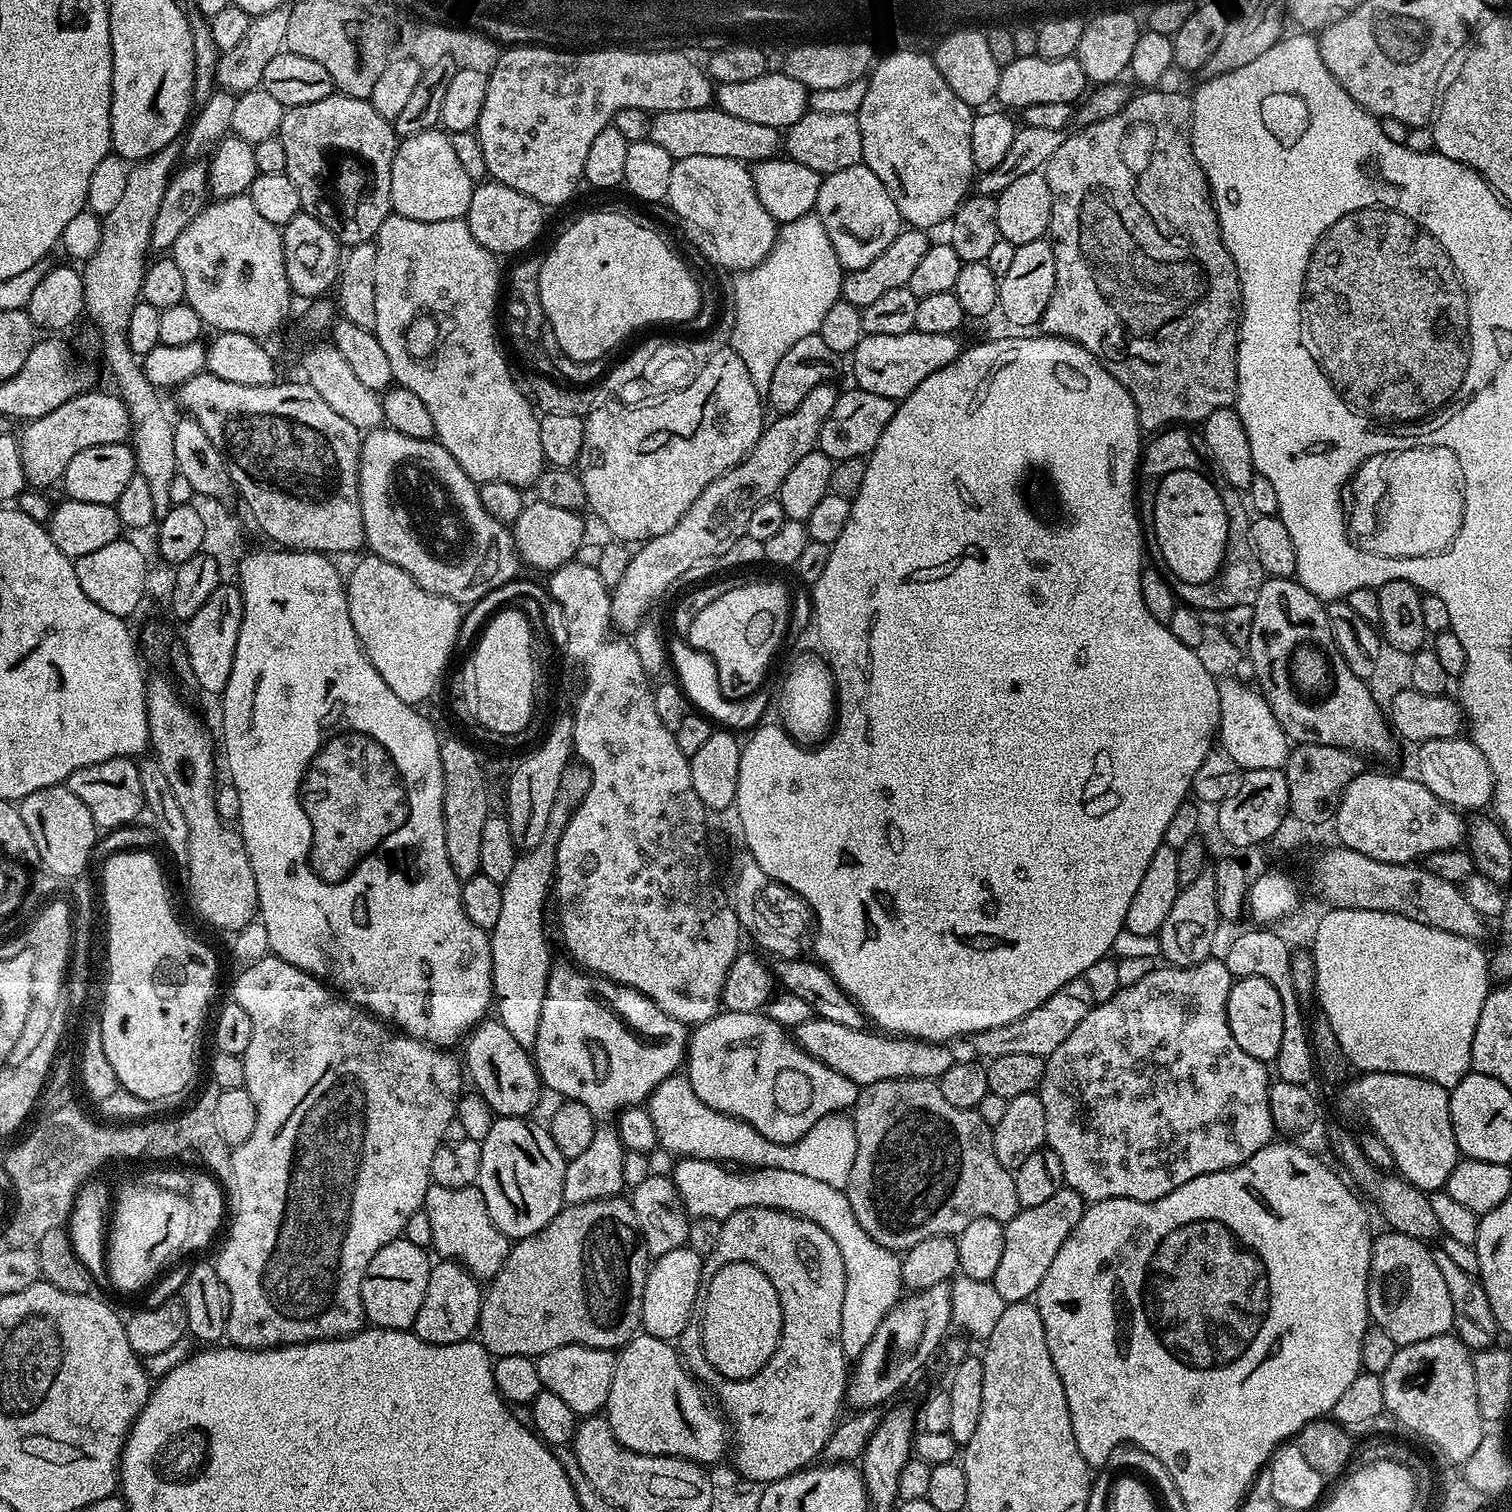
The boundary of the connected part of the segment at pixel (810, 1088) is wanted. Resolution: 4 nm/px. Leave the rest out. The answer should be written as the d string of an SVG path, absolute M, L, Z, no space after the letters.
M721 1010L714 1018L695 1025L688 1038L686 1075L690 1086L694 1086L696 1097L706 1102L710 1110L735 1116L737 1120L754 1126L762 1138L775 1144L797 1144L814 1122L855 1109L861 1090L861 1085L850 1082L846 1074L830 1070L830 1066L803 1052L789 1029L774 1022L763 1011L738 1014Z

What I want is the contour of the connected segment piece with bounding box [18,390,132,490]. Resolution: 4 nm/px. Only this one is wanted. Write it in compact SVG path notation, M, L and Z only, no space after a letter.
M96 391L79 392L74 398L62 402L58 410L50 410L50 414L23 425L24 433L18 436L22 470L25 481L33 489L48 490L51 484L59 485L74 454L82 454L82 450L90 450L90 446L123 444L131 437L132 419L123 400L119 395Z

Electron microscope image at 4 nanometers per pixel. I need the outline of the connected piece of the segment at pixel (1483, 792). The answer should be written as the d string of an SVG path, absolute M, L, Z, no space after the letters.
M1464 736L1434 738L1419 745L1415 752L1415 775L1424 783L1426 790L1430 790L1430 794L1434 794L1444 804L1458 810L1474 812L1485 809L1491 803L1493 774L1485 755L1474 746L1471 739Z

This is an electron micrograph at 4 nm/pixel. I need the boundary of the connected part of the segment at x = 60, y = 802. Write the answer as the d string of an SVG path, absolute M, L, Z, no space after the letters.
M55 784L46 790L34 790L19 801L22 822L30 829L34 837L34 846L38 846L40 864L52 876L61 876L71 881L83 877L89 871L88 862L93 859L93 848L98 841L98 829L86 802L78 798L64 784Z

